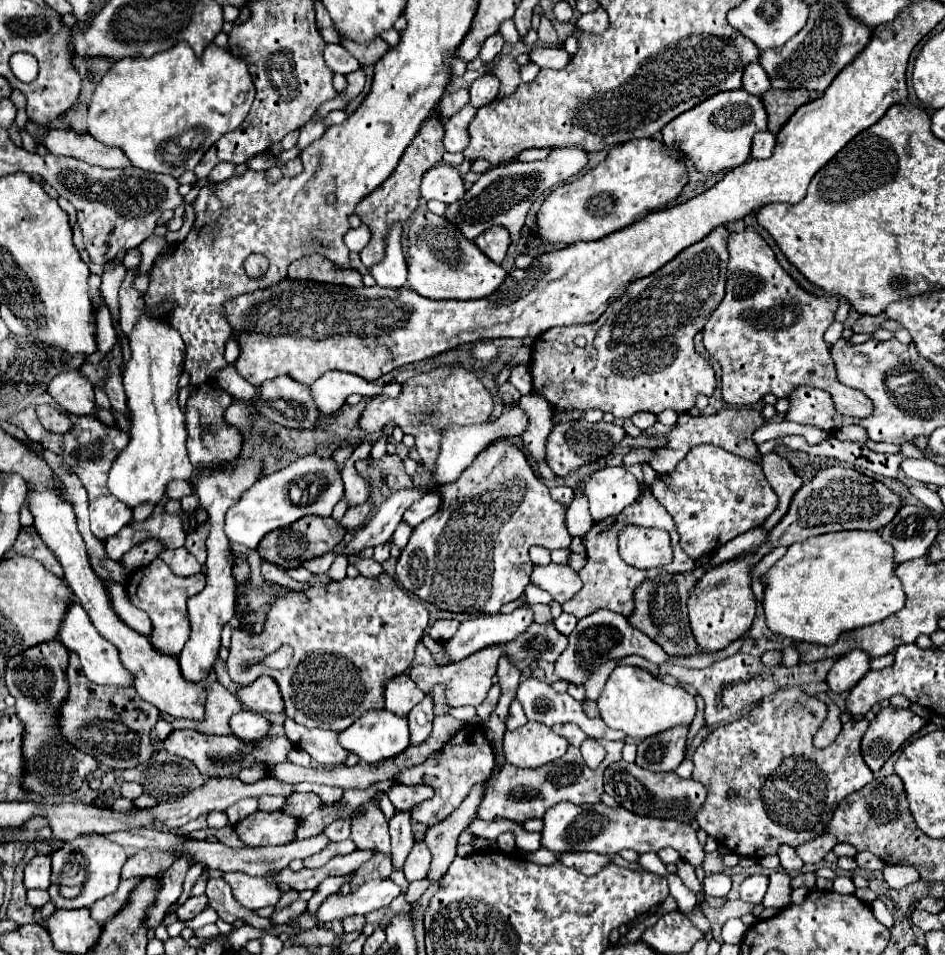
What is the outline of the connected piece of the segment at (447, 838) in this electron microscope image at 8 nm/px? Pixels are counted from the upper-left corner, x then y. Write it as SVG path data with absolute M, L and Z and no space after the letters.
M476 783L454 813L450 813L444 821L436 823L426 831L424 843L432 853L432 865L426 877L430 883L438 883L442 875L448 871L452 859L456 857L458 837L472 823L472 819L476 819L476 809L480 805L478 801L482 795L484 795L484 783Z

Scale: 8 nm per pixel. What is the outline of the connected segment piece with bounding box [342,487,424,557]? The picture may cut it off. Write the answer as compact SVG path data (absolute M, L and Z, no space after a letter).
M418 487L394 491L376 509L372 519L356 531L352 541L342 549L342 555L352 557L354 553L360 553L366 547L376 547L380 543L386 543L394 535L398 523L402 521L402 515L410 509L412 501L418 501L420 497L424 497L424 491L420 491Z

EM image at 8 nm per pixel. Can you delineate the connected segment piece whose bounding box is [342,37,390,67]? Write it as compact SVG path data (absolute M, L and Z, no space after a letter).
M380 37L374 39L372 43L368 45L358 45L354 41L342 41L342 45L358 59L360 67L366 67L366 65L376 65L380 61L380 57L384 57L388 51L390 51L390 45L384 43Z

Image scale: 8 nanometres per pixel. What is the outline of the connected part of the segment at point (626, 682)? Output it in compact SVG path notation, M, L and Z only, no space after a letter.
M616 667L610 673L596 705L600 709L600 717L608 727L620 729L626 733L626 737L640 741L680 725L690 727L696 715L696 701L688 691L666 685L638 667Z

